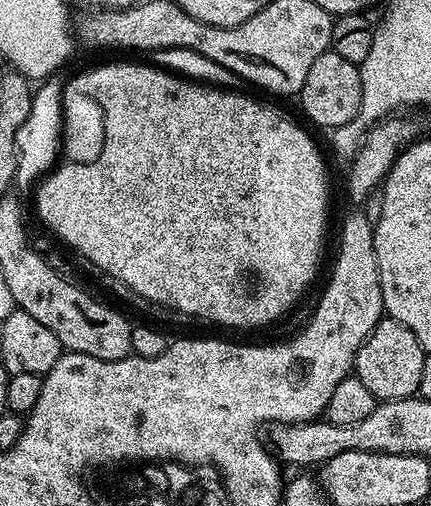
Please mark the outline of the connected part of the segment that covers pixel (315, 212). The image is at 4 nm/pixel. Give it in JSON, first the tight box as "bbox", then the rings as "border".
{"bbox":[35,64,327,328],"border":[[[103,64],[88,72],[80,71],[78,75],[79,88],[91,92],[91,96],[103,104],[103,112],[107,112],[107,152],[103,152],[103,160],[91,164],[91,168],[60,163],[38,185],[35,204],[48,230],[60,236],[73,251],[80,252],[89,263],[96,264],[101,271],[108,272],[129,291],[136,292],[151,304],[160,304],[163,308],[172,308],[223,328],[263,328],[281,319],[315,280],[319,251],[323,248],[323,227],[327,224],[327,172],[310,134],[259,100],[250,100],[239,92],[226,92],[223,88],[210,88],[207,84],[194,84],[147,64]]]}

